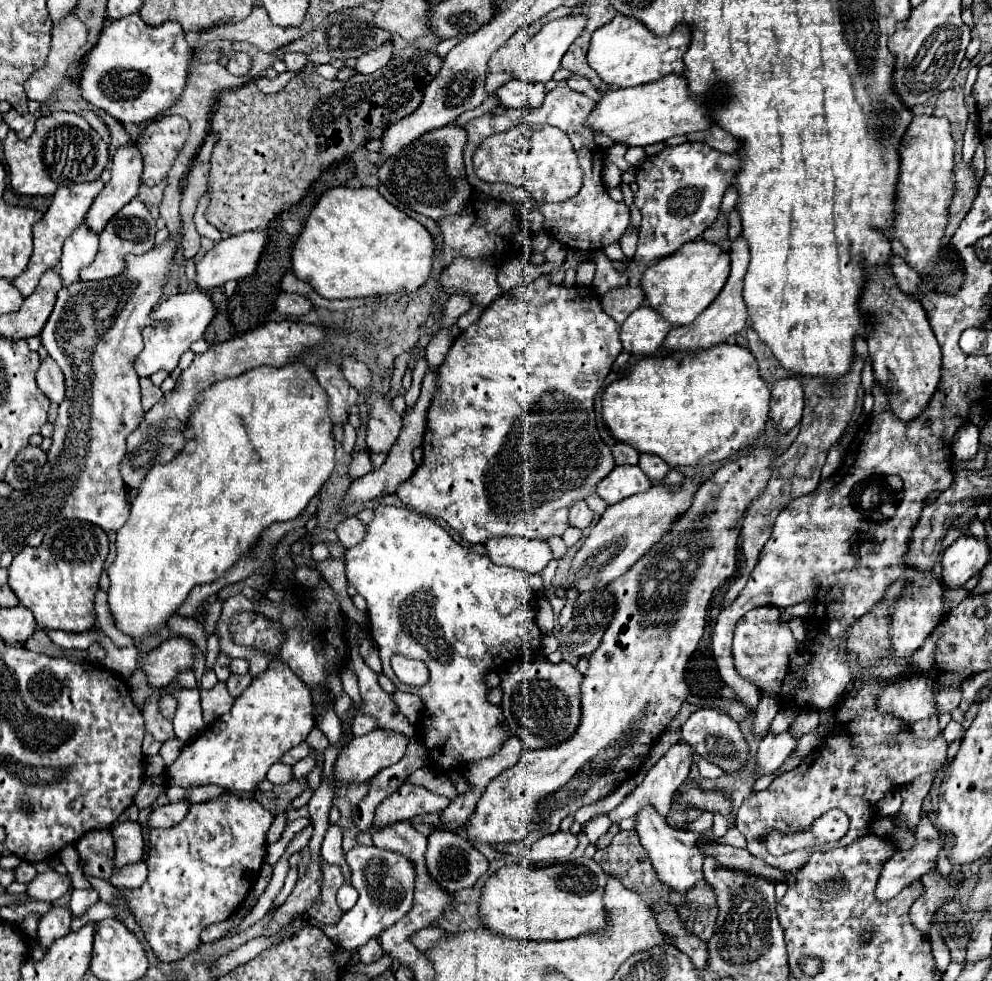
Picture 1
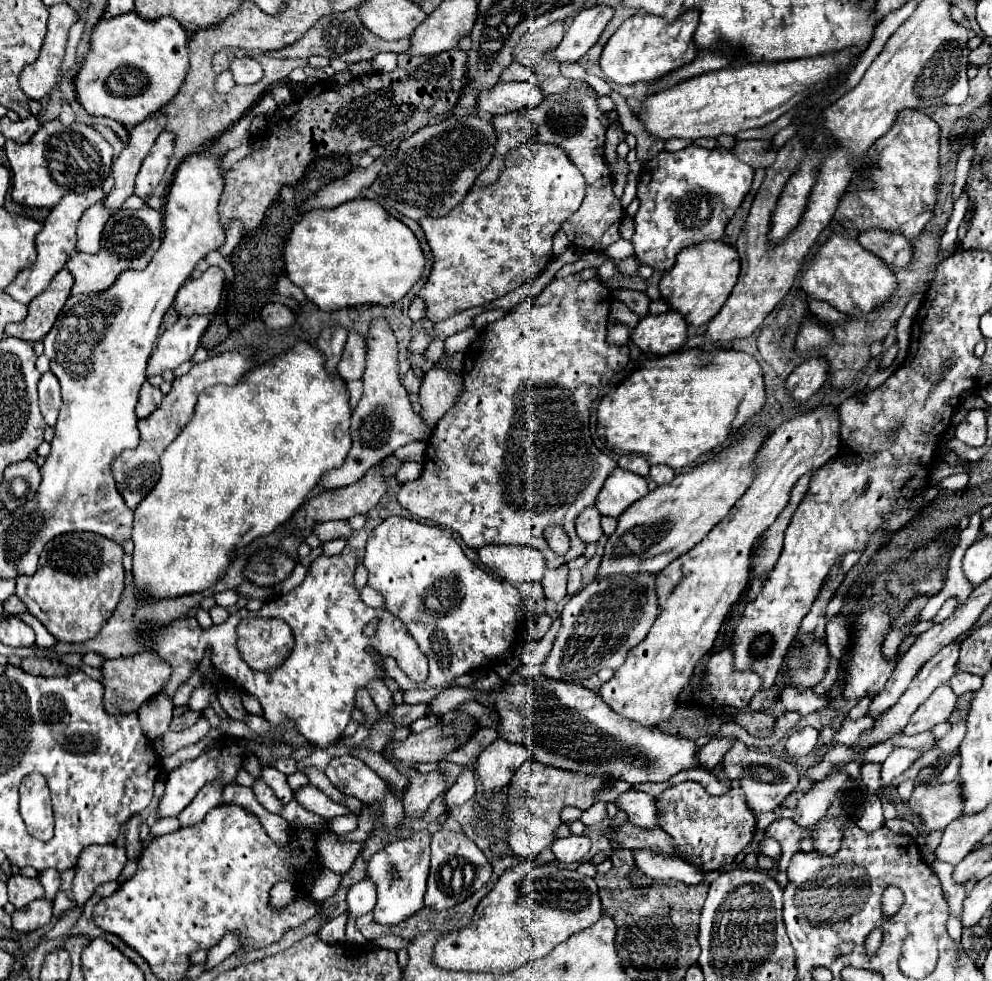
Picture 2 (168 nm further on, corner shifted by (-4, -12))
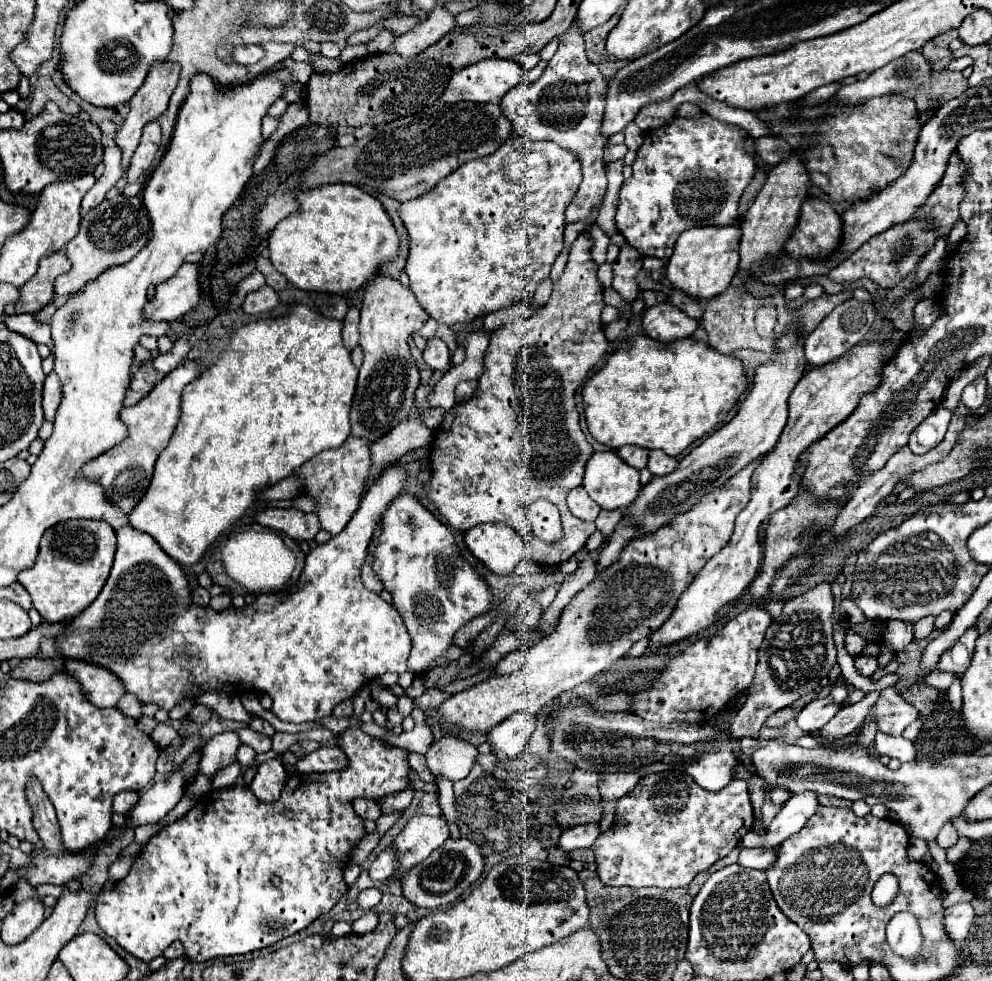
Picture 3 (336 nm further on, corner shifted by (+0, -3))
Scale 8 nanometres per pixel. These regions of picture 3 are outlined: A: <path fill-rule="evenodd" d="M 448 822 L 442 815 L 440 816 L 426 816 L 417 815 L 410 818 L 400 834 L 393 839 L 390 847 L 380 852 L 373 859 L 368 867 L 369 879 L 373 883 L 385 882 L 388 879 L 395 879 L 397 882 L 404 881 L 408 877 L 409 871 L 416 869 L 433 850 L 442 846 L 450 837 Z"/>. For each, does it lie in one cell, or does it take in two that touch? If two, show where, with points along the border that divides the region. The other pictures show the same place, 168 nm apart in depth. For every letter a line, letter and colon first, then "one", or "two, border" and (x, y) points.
A: two, border (389, 848), (392, 850), (394, 857), (394, 868), (390, 878)

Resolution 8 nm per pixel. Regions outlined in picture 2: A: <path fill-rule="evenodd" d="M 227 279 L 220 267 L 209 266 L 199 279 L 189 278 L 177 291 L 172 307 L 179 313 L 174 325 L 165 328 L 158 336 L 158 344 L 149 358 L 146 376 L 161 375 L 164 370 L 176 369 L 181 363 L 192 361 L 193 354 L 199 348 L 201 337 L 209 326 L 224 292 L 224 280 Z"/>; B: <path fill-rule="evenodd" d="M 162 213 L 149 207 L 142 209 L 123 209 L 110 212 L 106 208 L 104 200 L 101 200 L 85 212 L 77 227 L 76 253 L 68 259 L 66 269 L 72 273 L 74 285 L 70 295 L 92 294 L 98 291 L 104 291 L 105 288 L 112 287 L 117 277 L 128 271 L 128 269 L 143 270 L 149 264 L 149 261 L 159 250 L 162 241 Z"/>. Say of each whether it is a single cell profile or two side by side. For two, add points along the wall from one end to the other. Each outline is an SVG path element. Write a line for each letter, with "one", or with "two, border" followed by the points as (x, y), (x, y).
A: two, border (179, 316), (193, 314), (207, 314), (211, 316)
B: two, border (111, 213), (104, 223), (99, 240), (99, 249), (95, 253), (76, 252)

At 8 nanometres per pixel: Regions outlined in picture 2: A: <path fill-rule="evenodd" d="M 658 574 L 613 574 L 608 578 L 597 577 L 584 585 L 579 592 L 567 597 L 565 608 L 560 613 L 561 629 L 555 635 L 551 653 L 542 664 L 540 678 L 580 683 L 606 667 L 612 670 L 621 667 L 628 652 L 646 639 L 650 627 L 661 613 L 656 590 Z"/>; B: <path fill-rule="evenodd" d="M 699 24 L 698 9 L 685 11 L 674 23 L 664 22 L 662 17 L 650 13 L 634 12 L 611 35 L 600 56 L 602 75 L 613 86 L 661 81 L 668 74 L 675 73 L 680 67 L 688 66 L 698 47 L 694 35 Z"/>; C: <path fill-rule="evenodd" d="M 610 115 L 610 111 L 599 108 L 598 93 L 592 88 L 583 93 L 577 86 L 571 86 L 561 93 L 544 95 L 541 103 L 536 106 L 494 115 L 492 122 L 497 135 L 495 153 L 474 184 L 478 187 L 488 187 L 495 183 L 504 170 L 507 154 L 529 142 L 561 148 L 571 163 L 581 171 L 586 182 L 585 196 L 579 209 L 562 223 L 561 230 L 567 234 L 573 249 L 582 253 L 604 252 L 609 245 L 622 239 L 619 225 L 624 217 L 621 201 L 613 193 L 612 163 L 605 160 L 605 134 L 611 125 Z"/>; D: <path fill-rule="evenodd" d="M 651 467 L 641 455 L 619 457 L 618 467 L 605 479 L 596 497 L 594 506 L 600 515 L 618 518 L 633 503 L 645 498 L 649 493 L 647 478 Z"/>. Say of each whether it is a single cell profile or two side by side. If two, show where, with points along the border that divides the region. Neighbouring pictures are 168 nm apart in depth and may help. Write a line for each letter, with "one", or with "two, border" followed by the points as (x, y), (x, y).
A: one
B: one
C: one
D: two, border (618, 467), (620, 466), (633, 473), (641, 474), (646, 478)

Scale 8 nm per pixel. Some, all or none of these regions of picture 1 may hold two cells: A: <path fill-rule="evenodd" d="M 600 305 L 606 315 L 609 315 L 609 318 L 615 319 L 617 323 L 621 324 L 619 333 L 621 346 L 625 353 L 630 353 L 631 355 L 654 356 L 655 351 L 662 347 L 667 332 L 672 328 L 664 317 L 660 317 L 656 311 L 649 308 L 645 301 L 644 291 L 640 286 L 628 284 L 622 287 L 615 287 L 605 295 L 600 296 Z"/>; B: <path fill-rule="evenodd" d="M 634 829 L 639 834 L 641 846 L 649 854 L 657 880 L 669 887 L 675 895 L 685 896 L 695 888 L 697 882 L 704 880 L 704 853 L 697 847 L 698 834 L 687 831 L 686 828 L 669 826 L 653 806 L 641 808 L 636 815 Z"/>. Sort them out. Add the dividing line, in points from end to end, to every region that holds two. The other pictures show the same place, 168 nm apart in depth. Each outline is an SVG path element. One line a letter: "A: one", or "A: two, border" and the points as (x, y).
A: two, border (645, 304), (641, 304), (622, 324)
B: one

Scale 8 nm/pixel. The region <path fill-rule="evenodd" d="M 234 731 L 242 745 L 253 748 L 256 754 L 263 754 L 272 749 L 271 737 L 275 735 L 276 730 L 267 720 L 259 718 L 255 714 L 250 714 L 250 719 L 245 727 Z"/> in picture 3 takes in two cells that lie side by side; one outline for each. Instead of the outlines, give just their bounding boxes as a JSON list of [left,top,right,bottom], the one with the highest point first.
[[245,713,276,737],[234,726,273,754]]

